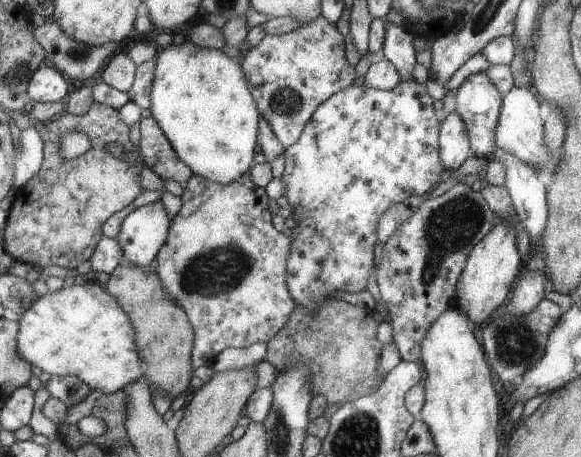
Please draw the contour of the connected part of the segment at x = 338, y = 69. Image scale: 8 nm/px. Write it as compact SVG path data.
M323 16L300 24L286 33L266 34L255 46L243 50L239 62L262 119L284 148L300 139L306 121L325 99L352 86L354 81L355 67L348 65L348 61L344 59L343 36L336 30L335 24L329 23Z

